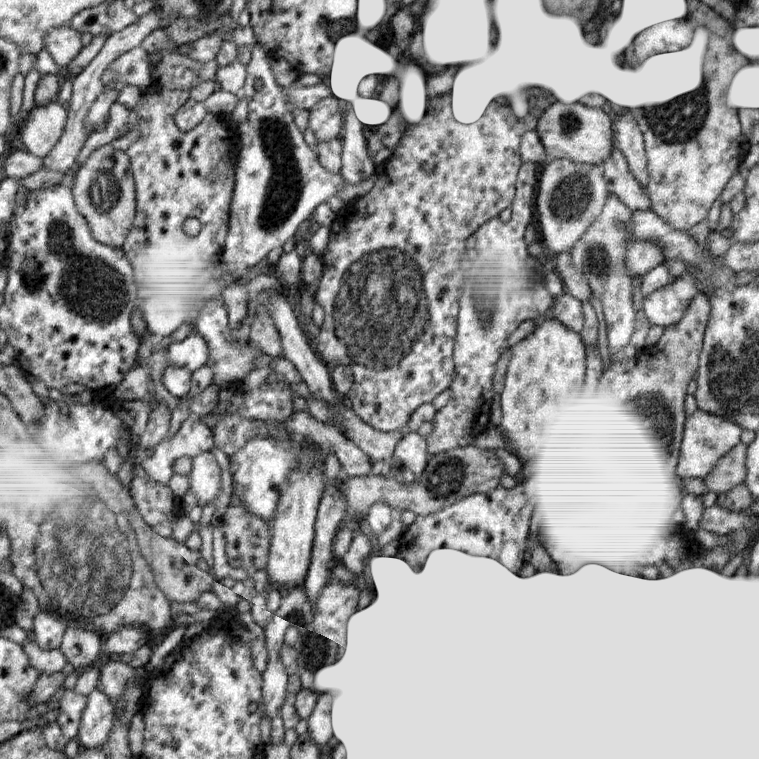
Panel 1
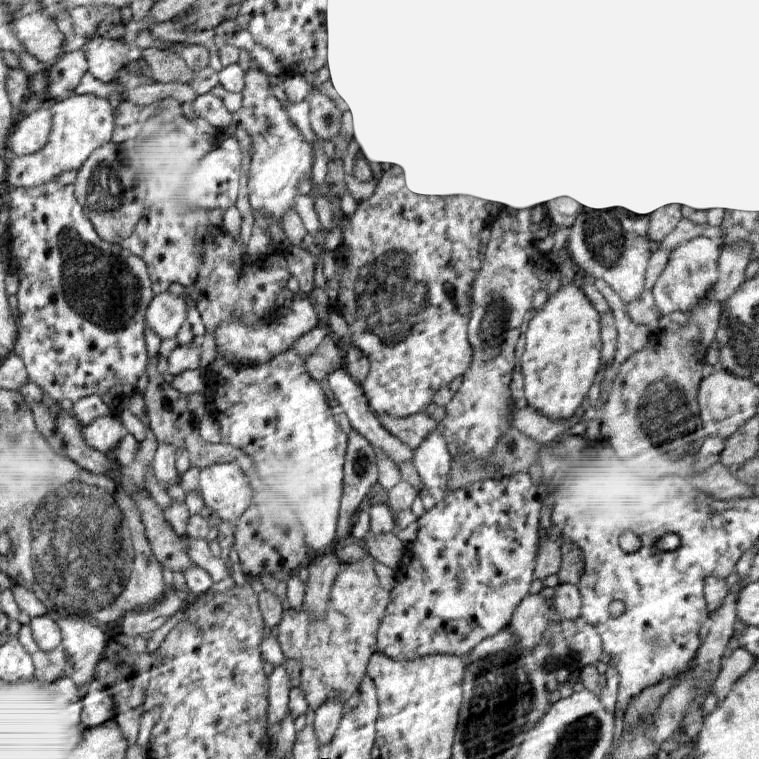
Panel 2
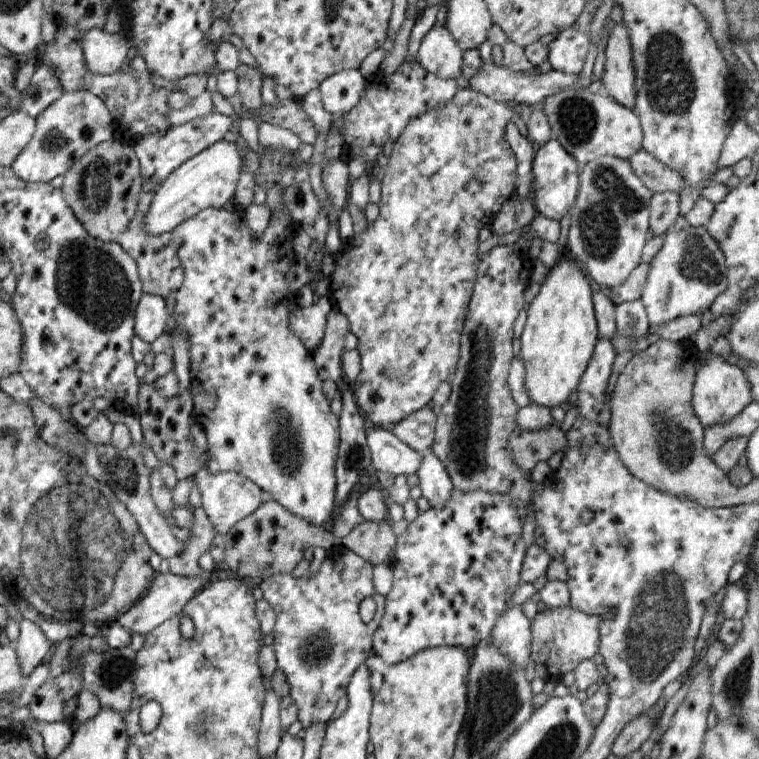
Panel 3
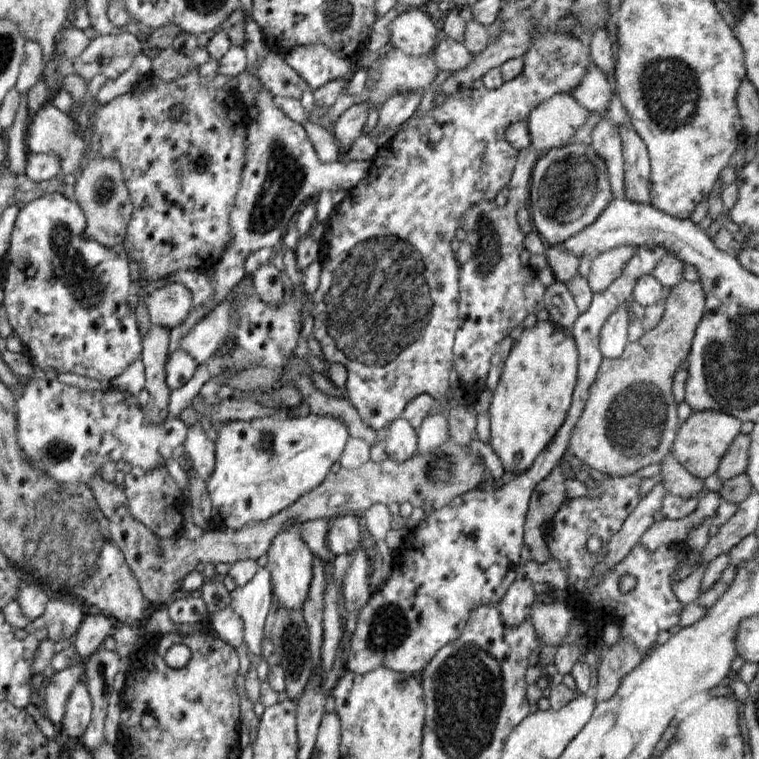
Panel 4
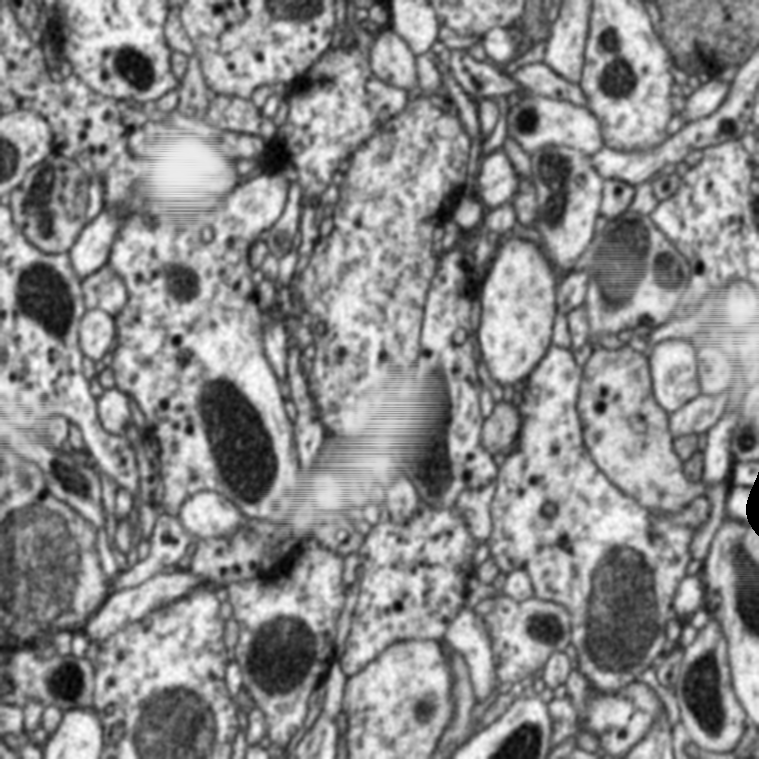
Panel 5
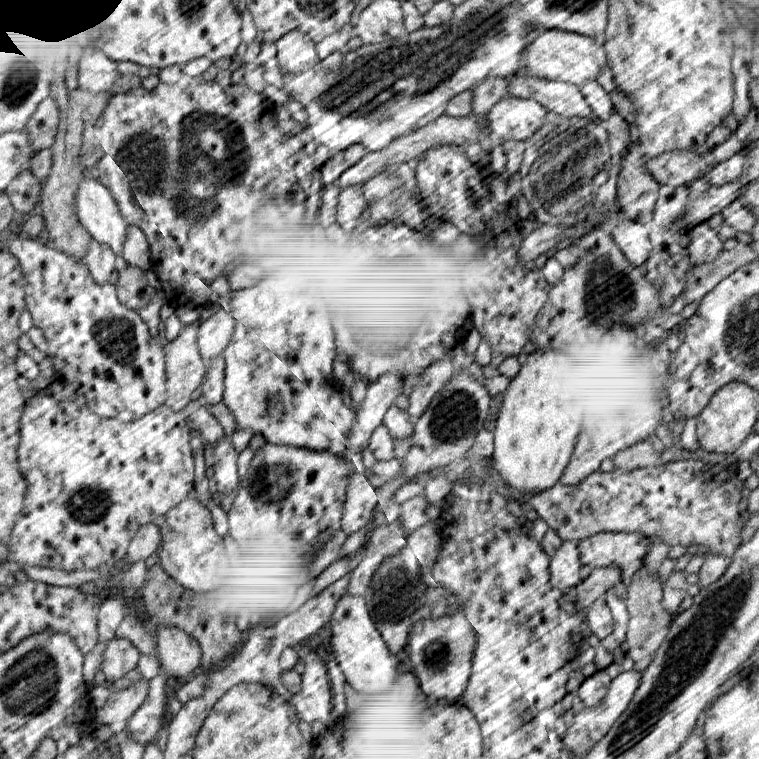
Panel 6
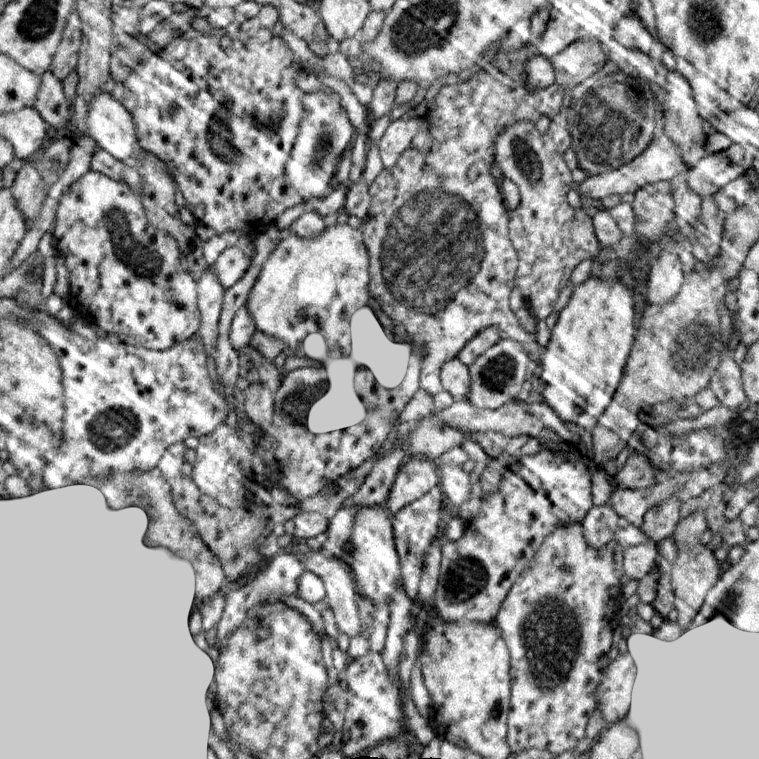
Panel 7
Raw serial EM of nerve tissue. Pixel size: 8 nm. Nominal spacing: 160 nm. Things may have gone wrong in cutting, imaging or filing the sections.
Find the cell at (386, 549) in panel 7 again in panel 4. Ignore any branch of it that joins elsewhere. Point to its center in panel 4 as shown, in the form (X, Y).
(291, 562)

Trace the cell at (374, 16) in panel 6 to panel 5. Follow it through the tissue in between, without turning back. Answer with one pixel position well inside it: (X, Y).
(393, 63)

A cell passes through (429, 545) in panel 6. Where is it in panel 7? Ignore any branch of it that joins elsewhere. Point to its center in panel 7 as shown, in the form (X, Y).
(456, 484)

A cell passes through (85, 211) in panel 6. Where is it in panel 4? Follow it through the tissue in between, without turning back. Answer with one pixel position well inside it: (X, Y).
(51, 132)

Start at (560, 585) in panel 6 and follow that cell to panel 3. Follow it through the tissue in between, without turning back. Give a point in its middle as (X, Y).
(512, 632)

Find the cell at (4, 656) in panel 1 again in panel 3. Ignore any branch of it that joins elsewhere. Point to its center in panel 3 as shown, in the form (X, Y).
(4, 676)

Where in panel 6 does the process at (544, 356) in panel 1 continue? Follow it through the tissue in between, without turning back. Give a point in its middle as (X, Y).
(538, 427)

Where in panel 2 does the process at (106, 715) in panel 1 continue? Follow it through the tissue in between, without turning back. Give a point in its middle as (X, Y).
(98, 705)

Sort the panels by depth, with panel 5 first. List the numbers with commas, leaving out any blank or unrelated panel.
5, 3, 2, 1, 4, 7, 6

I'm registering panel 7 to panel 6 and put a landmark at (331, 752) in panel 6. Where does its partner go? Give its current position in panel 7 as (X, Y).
(365, 678)

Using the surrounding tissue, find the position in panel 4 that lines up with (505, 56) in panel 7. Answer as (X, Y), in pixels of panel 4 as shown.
(475, 114)

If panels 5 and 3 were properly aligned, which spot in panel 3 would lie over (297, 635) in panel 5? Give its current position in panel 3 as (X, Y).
(324, 630)

